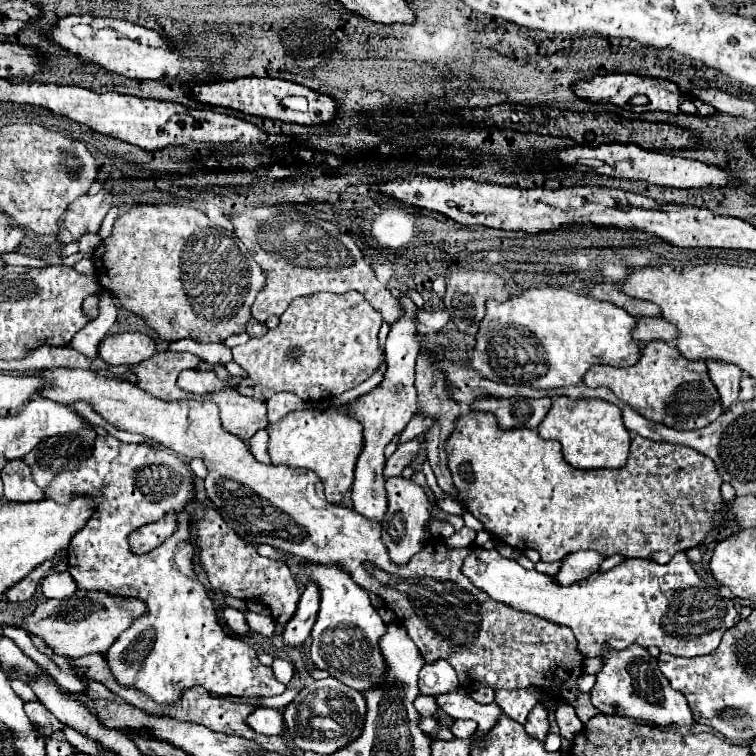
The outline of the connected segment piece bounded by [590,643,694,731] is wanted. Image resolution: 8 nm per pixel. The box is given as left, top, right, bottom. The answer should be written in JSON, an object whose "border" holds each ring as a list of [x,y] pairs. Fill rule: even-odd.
{"border":[[[636,643],[622,651],[604,647],[600,659],[602,659],[602,669],[596,673],[596,685],[590,691],[590,701],[600,713],[650,721],[670,731],[688,731],[694,727],[692,711],[688,707],[686,697],[680,691],[674,691],[670,685],[660,685],[656,687],[654,693],[650,693],[650,675],[658,675],[660,683],[666,683],[666,677],[662,677],[656,659],[648,653],[646,647],[640,647]],[[636,659],[638,659],[638,669],[636,669]]]}

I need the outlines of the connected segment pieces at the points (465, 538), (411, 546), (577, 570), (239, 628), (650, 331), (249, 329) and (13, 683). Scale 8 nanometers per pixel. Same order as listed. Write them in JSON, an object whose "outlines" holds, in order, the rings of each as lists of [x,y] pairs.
{"outlines":[[[[464,527],[464,529],[456,531],[450,539],[446,539],[446,543],[448,543],[450,547],[468,547],[470,541],[474,541],[474,539],[476,539],[476,531]]],[[[404,477],[388,479],[386,493],[388,493],[388,511],[382,519],[382,543],[386,545],[392,563],[406,565],[424,545],[426,539],[424,523],[430,519],[432,503],[428,501],[426,493],[418,485],[412,485],[412,481]]],[[[576,551],[570,553],[560,571],[556,573],[556,581],[560,581],[560,585],[570,585],[572,581],[580,581],[584,577],[588,577],[590,573],[596,573],[600,569],[604,561],[604,555],[600,555],[598,551]]],[[[226,607],[224,609],[224,621],[226,621],[226,625],[238,635],[238,637],[248,637],[248,633],[250,633],[250,627],[248,627],[248,623],[246,623],[246,619],[244,619],[244,615],[238,611],[238,609],[232,609],[232,607]]],[[[636,317],[632,337],[642,343],[648,343],[652,339],[662,339],[666,343],[674,343],[676,327],[668,321],[664,321],[662,317]]],[[[250,319],[248,325],[246,325],[246,333],[250,337],[264,337],[268,333],[268,327],[266,327],[266,323],[260,323],[256,319]]],[[[10,679],[10,687],[12,687],[14,693],[20,695],[24,701],[32,701],[32,699],[36,699],[36,695],[32,693],[32,689],[30,689],[26,683],[18,681],[18,679]]]]}

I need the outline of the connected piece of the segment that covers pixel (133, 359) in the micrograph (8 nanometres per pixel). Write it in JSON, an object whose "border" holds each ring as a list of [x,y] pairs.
{"border":[[[116,333],[98,345],[100,357],[108,365],[138,365],[156,353],[156,341],[144,333]]]}

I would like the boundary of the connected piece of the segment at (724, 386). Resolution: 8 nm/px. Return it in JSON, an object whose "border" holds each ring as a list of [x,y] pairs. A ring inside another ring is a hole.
{"border":[[[706,361],[710,379],[714,381],[724,409],[728,409],[732,403],[738,401],[738,383],[742,377],[742,371],[734,363],[724,363],[724,361]]]}

